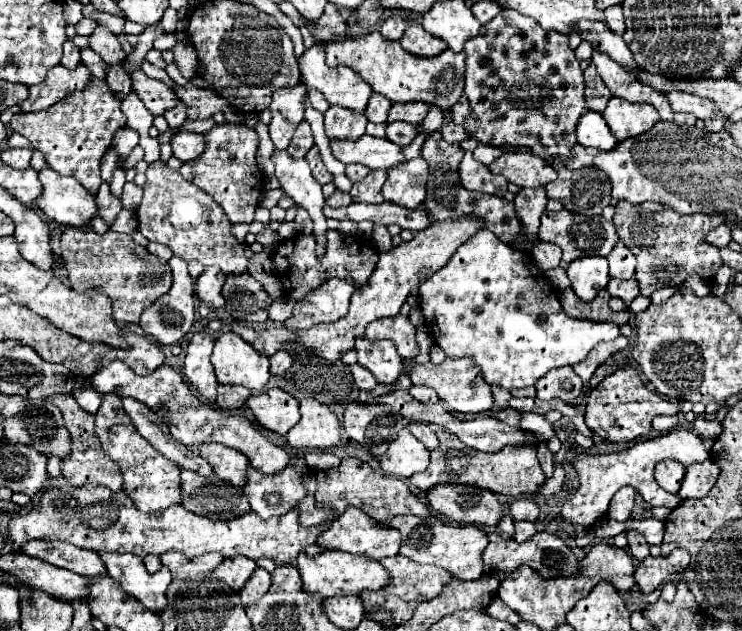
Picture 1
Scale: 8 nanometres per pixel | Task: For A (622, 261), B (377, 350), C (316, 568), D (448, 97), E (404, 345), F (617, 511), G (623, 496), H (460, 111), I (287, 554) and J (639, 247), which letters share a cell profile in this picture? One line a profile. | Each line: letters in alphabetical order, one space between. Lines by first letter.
A
B
C
D
E
F G
H
I
J

